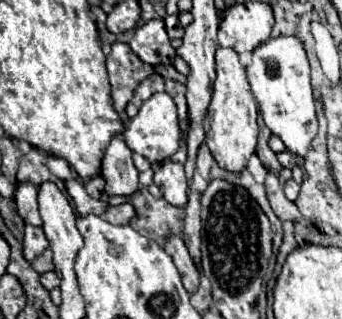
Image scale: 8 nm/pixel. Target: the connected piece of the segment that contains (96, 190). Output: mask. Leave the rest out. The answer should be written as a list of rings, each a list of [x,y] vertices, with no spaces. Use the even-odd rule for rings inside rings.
[[[95,175],[95,177],[91,177],[91,179],[85,183],[85,189],[87,189],[87,193],[89,193],[93,199],[99,199],[99,197],[101,197],[103,187],[105,187],[105,181],[103,181],[101,175]]]

